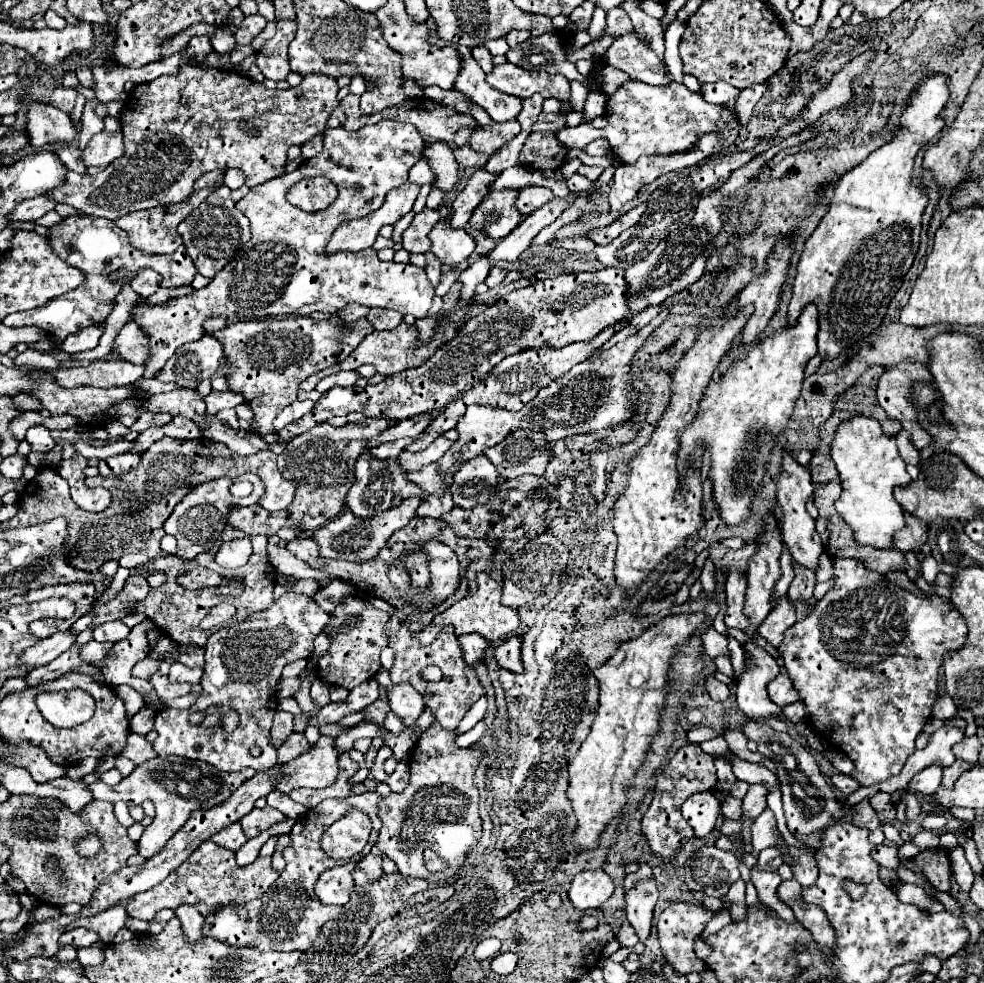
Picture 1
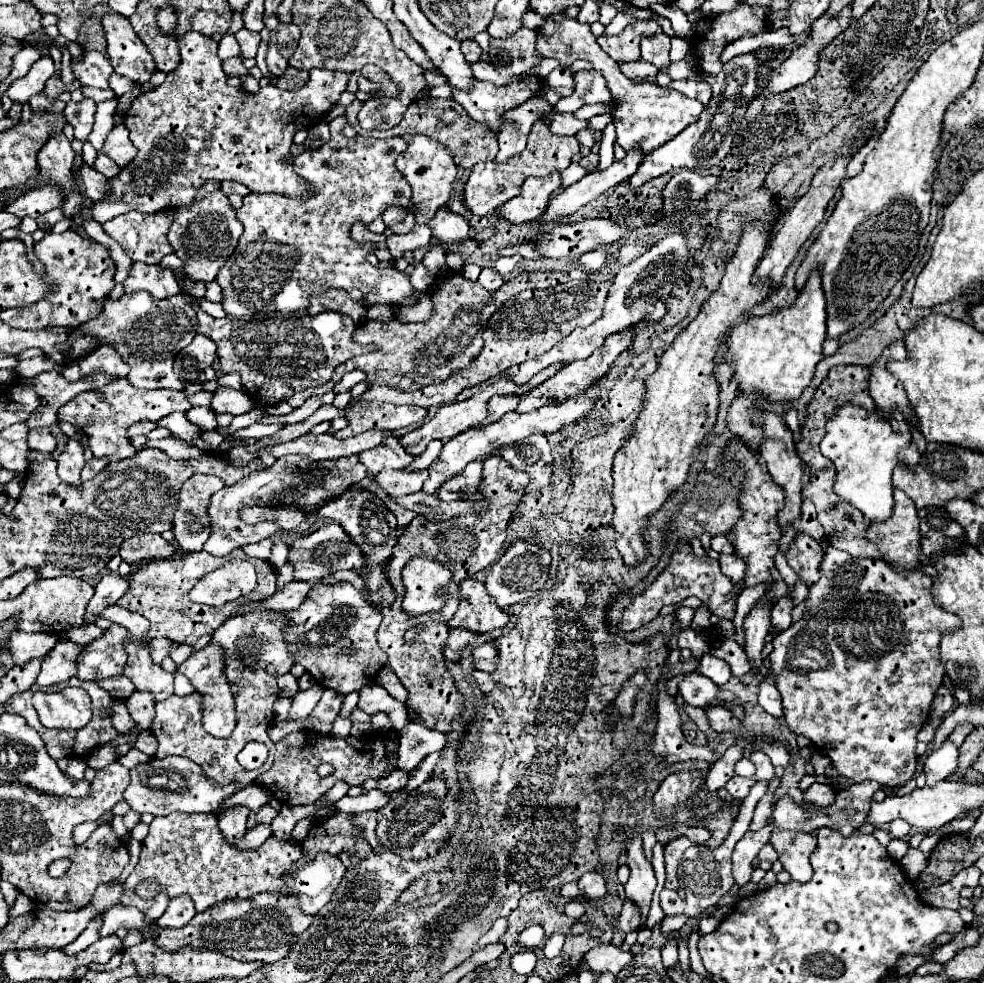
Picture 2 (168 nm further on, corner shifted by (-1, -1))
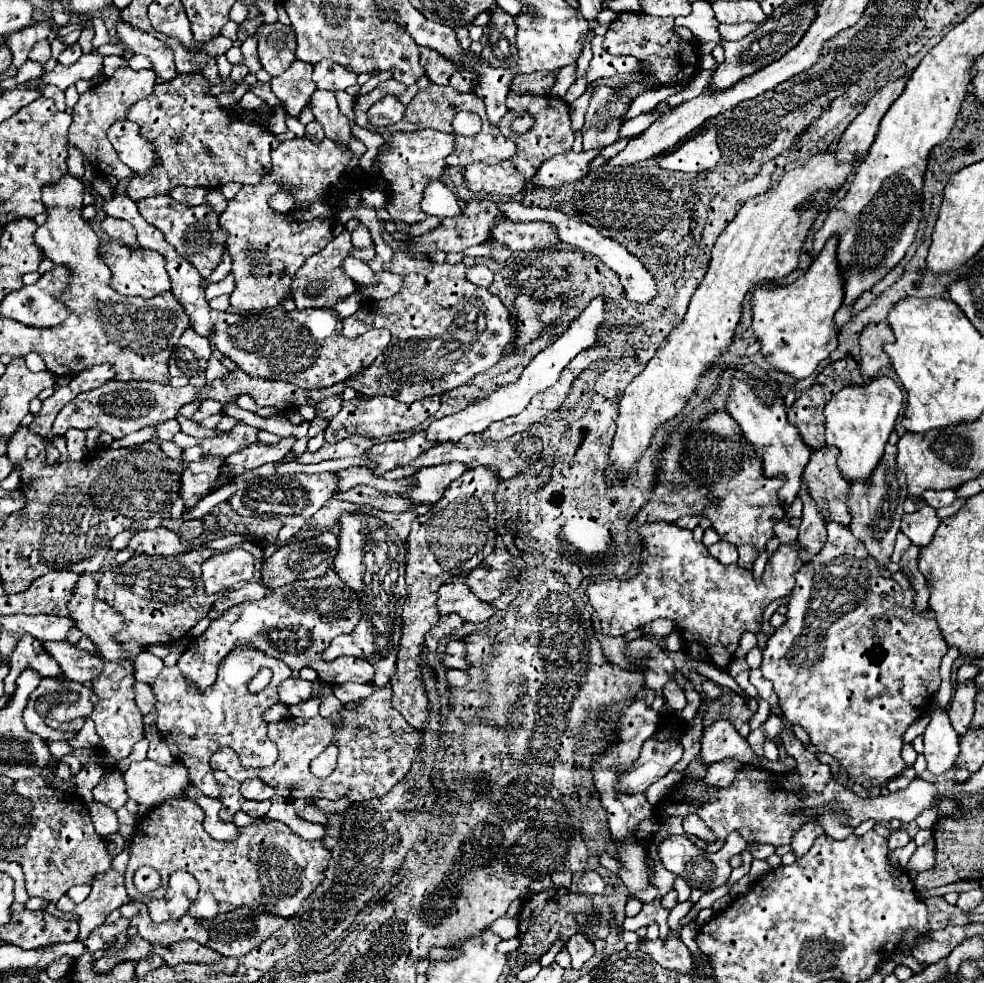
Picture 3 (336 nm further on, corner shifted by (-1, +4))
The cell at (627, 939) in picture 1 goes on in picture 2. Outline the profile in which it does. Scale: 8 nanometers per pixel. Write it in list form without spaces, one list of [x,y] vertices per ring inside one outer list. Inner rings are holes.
[[[626,899],[626,901],[624,901],[624,907],[622,907],[622,911],[620,911],[618,923],[620,923],[620,929],[622,929],[624,933],[636,931],[636,929],[640,927],[640,923],[642,923],[642,913],[640,913],[640,907],[638,907],[634,901]]]

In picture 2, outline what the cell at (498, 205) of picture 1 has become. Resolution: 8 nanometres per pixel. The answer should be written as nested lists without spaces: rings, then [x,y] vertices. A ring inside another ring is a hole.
[[[558,171],[550,173],[548,177],[528,177],[522,185],[520,195],[516,195],[508,203],[504,203],[504,207],[498,209],[500,217],[514,225],[538,219],[546,211],[552,193],[560,189],[560,181],[562,177]]]

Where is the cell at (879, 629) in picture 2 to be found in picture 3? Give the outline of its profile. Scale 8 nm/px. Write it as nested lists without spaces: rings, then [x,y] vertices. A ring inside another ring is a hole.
[[[830,520],[826,524],[826,528],[828,528],[828,540],[826,540],[826,546],[822,548],[822,552],[816,554],[816,558],[812,558],[806,566],[802,566],[800,572],[796,572],[796,586],[794,586],[792,598],[788,602],[788,614],[786,614],[788,620],[784,626],[780,626],[768,638],[768,646],[764,648],[764,660],[762,660],[760,670],[762,670],[764,678],[774,684],[774,692],[780,698],[784,718],[792,726],[800,724],[810,734],[812,744],[820,752],[834,756],[854,782],[858,782],[866,790],[870,790],[872,786],[886,786],[892,778],[896,778],[906,768],[906,762],[900,756],[900,750],[904,746],[902,736],[910,728],[912,722],[916,722],[920,716],[926,714],[932,696],[938,692],[938,688],[940,688],[938,668],[940,668],[942,656],[948,652],[948,644],[944,642],[940,628],[936,624],[936,616],[930,612],[930,608],[924,610],[922,614],[916,614],[916,604],[914,604],[916,592],[912,588],[904,590],[904,588],[900,588],[900,584],[896,580],[880,576],[880,566],[866,554],[864,544],[860,544],[860,540],[854,538],[854,534],[846,526],[838,526],[834,520]]]

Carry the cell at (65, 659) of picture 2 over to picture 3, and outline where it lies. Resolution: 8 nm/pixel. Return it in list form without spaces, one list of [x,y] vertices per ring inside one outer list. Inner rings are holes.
[[[24,636],[14,654],[12,654],[12,664],[22,670],[22,668],[34,668],[36,672],[40,672],[42,676],[58,676],[62,674],[60,666],[56,664],[56,660],[44,650],[42,642],[32,638],[32,636]]]

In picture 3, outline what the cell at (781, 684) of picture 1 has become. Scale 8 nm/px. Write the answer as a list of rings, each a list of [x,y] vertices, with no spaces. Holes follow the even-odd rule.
[[[750,670],[750,682],[758,690],[760,698],[764,698],[770,704],[770,710],[776,716],[780,716],[780,704],[778,704],[778,698],[776,698],[776,692],[772,690],[772,682],[768,682],[766,678],[762,678],[760,670]]]

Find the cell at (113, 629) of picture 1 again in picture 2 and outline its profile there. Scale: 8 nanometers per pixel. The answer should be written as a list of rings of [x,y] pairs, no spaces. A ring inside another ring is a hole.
[[[84,623],[80,627],[70,627],[62,633],[68,641],[72,643],[78,643],[78,645],[84,645],[84,643],[90,643],[92,639],[98,639],[102,635],[102,629],[94,623]]]

